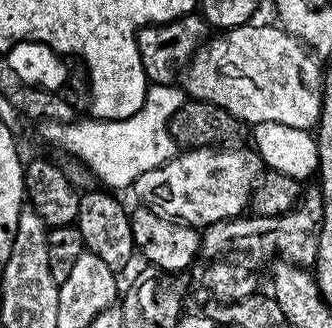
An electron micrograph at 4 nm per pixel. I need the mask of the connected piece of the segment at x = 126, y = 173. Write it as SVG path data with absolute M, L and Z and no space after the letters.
M176 85L149 86L146 90L145 103L136 115L124 120L100 121L93 118L85 118L86 121L76 119L72 122L58 120L39 120L38 135L46 143L66 152L67 156L81 161L98 180L103 181L103 186L119 191L133 186L134 181L147 171L155 170L177 156L178 148L170 133L170 121L172 115L183 105L186 100L185 90Z

